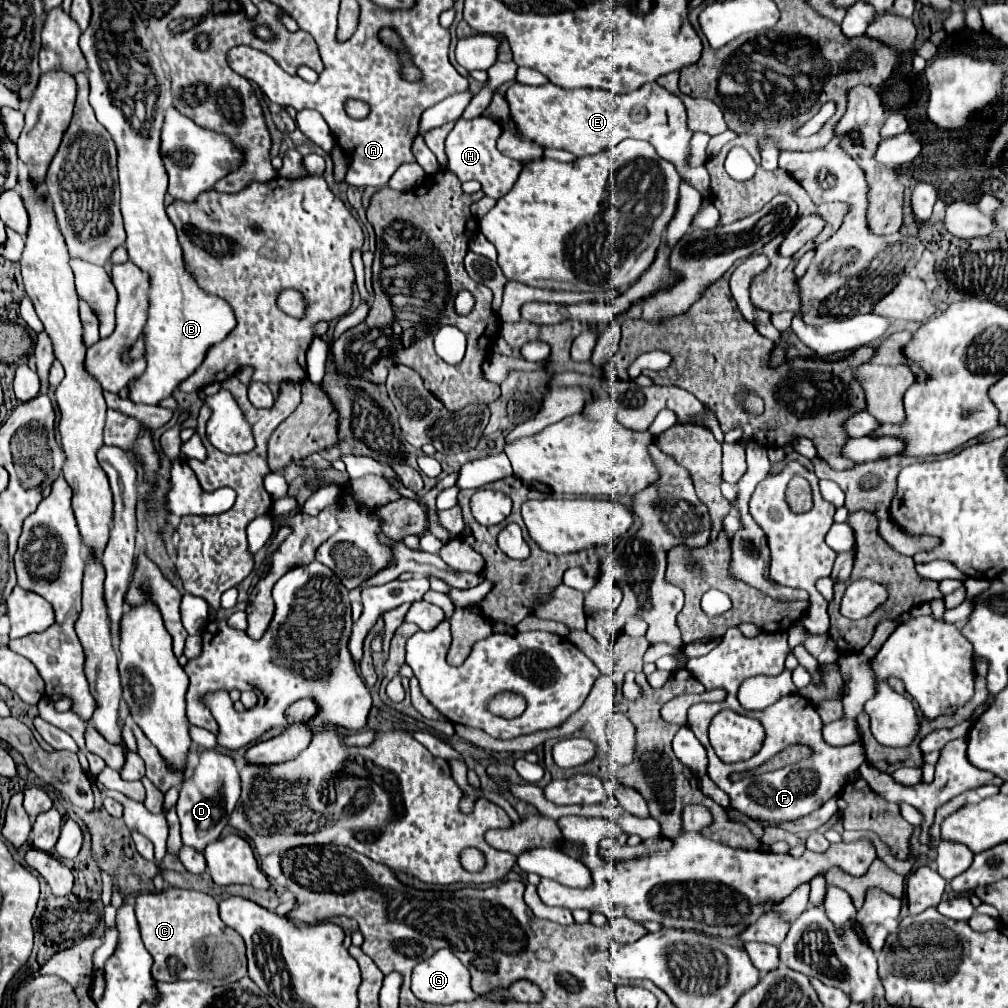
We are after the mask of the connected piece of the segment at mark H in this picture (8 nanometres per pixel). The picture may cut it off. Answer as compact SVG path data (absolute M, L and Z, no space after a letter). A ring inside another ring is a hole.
M478 116L472 120L464 120L460 118L454 128L450 130L448 138L446 138L446 156L448 156L448 170L454 170L454 174L466 182L466 180L478 180L482 184L482 190L486 196L490 198L502 198L518 180L520 172L522 172L522 164L506 158L504 154L498 152L496 142L502 134L502 128L498 122L486 118L486 116Z

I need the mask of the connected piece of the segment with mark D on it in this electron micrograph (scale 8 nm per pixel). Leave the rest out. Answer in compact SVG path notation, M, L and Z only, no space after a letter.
M204 750L192 776L182 782L180 798L176 802L178 818L182 824L182 842L186 846L194 846L196 850L204 850L210 842L218 840L238 798L240 798L240 776L234 760L220 750Z

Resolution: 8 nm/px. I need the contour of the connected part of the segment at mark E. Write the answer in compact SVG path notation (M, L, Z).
M514 82L506 90L506 98L510 104L510 114L524 138L544 148L562 148L580 158L610 150L626 138L646 140L664 160L676 166L684 182L696 188L704 198L710 196L708 170L704 166L688 166L690 140L694 132L688 130L684 102L680 102L680 96L664 90L656 82L650 82L648 86L642 86L640 90L628 94L612 94L600 88L564 90L552 84L528 86Z

